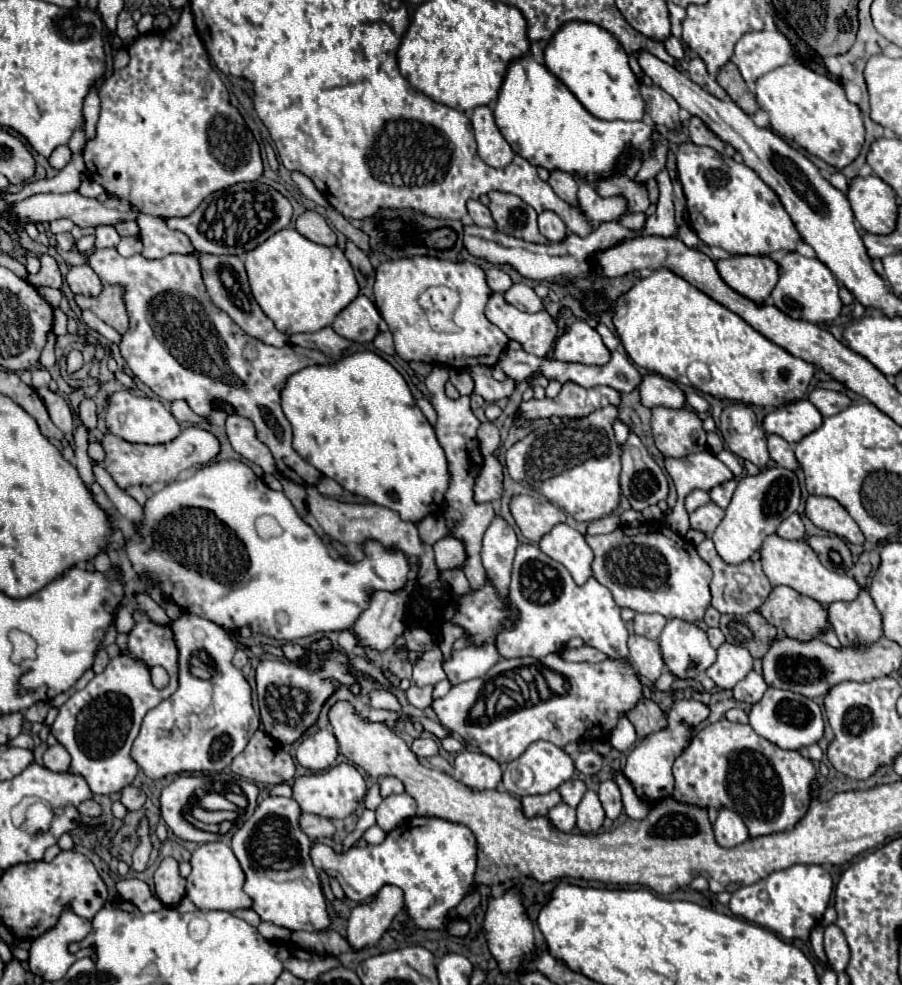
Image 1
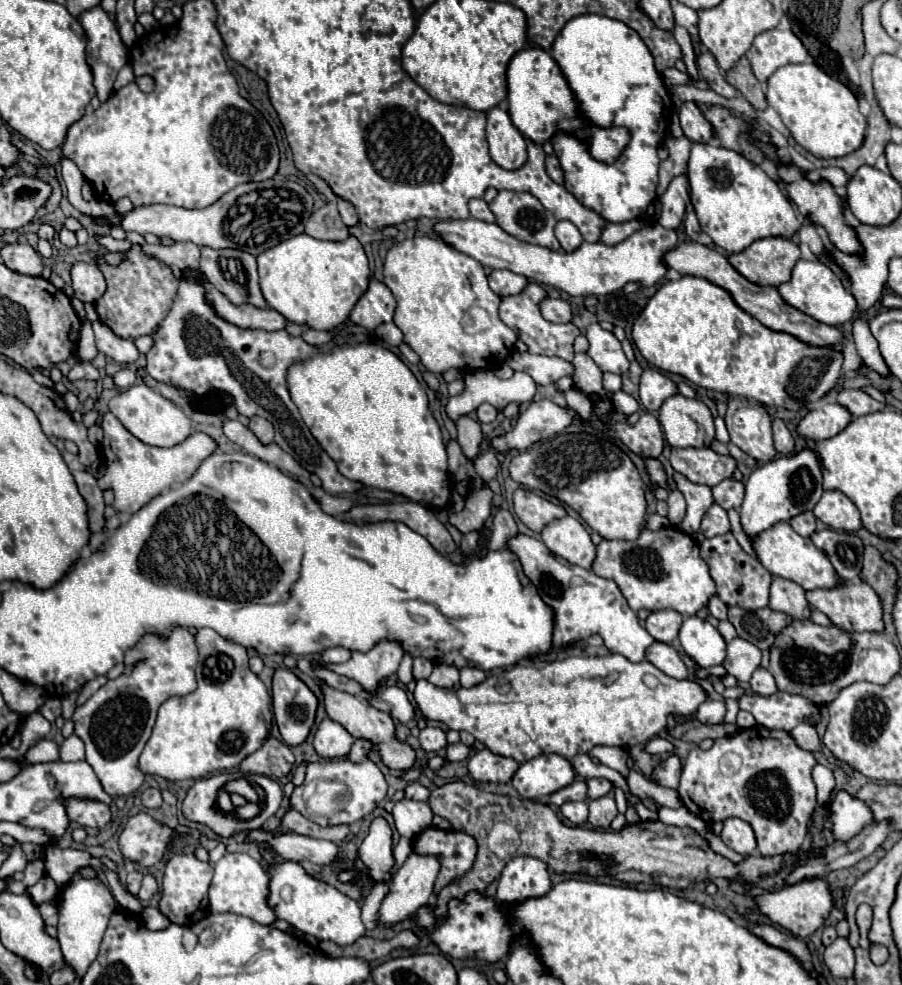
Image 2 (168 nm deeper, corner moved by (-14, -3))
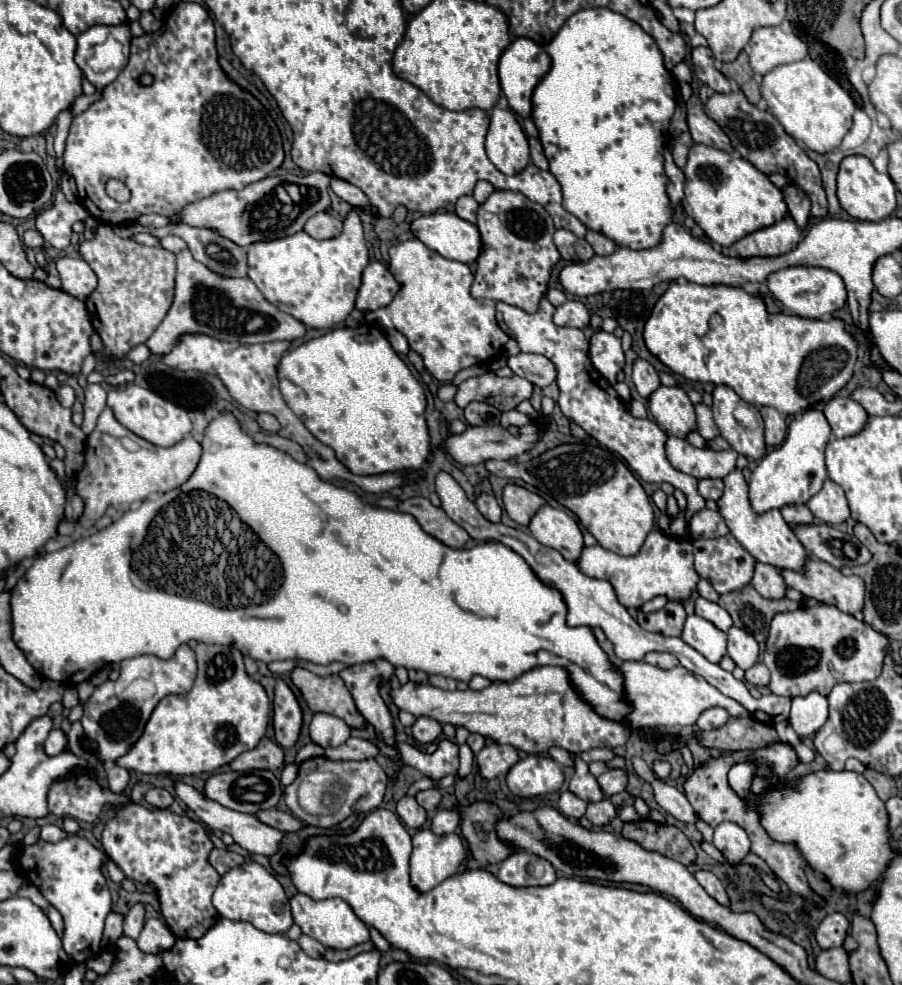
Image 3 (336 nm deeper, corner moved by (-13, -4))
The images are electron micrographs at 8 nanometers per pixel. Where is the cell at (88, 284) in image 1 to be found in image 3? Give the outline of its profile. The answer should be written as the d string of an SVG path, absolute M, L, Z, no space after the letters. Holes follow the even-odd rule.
M62 257L56 261L56 267L62 279L62 289L72 297L78 297L80 301L86 301L88 295L98 285L96 273L90 269L90 265L84 259Z

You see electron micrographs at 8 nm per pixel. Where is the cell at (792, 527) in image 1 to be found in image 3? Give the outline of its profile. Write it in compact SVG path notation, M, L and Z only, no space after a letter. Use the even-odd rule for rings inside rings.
M788 505L784 507L782 511L782 517L784 521L790 525L790 527L798 527L798 525L810 525L814 515L810 513L810 509L806 505Z

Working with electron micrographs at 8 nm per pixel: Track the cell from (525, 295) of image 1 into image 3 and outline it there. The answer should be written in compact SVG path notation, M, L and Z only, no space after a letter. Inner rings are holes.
M566 301L564 305L556 307L556 311L554 311L556 325L584 329L588 325L588 321L590 321L590 313L580 301Z

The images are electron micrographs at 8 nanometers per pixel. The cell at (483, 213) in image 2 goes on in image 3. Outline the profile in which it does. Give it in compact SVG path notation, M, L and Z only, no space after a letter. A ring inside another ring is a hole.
M460 197L456 203L456 215L474 223L476 221L476 211L478 211L478 203L474 197Z

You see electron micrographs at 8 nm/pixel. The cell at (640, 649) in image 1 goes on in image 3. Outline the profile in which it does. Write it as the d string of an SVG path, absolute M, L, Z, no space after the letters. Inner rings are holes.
M648 653L644 657L644 661L650 665L656 665L660 669L674 669L678 665L678 659L672 653Z

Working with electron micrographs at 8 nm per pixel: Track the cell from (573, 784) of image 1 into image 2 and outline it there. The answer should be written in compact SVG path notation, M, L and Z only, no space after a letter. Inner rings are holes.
M589 778L587 786L589 786L589 798L591 800L607 796L613 790L613 784L609 780L605 780L605 778Z

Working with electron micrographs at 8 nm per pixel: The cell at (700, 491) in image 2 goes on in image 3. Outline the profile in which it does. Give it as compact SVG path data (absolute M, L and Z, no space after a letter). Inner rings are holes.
M542 297L542 303L536 313L526 313L524 309L518 309L514 305L498 303L496 313L500 317L502 329L518 341L520 349L524 353L542 353L550 361L556 363L558 369L558 405L566 417L570 417L574 423L578 423L590 437L594 437L598 443L608 447L610 451L620 453L632 471L640 475L646 483L662 483L668 481L676 489L680 489L686 499L686 539L690 539L690 517L706 507L706 501L698 493L698 481L682 471L676 471L668 459L666 459L666 433L658 427L654 419L636 419L630 415L630 411L620 401L614 387L594 369L590 357L588 357L588 341L580 329L570 327L558 327L552 323L554 307L548 301L548 297Z

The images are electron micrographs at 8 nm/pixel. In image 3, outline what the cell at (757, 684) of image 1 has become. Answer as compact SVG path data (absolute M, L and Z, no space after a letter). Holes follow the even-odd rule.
M756 663L754 667L750 667L746 671L746 681L756 685L756 687L766 687L768 681L770 681L770 671L766 669L764 663Z

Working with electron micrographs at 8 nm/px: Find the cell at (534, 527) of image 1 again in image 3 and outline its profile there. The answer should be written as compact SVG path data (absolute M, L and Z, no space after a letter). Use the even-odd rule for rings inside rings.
M506 485L502 501L504 501L504 509L510 515L510 519L514 519L520 525L528 525L530 517L534 517L534 513L542 505L546 505L546 501L540 495L524 487L518 487L518 485Z

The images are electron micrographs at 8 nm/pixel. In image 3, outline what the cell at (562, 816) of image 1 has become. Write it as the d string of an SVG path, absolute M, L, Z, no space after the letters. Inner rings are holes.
M564 791L562 795L560 795L560 799L558 799L558 807L560 807L560 811L566 815L566 817L570 817L570 819L580 819L584 813L586 813L586 801L582 801L580 797L576 797L576 795L572 795L570 791Z

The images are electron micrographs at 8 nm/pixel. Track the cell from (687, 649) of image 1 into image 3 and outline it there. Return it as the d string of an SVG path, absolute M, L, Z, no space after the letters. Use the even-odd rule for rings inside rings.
M688 615L682 631L682 641L686 641L690 647L714 663L726 655L726 633L698 615Z

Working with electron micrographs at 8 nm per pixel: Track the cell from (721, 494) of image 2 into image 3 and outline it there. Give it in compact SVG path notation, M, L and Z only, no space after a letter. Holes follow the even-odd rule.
M702 479L698 483L698 491L700 491L700 495L704 499L718 501L722 497L722 493L724 493L724 483L722 483L722 479Z

